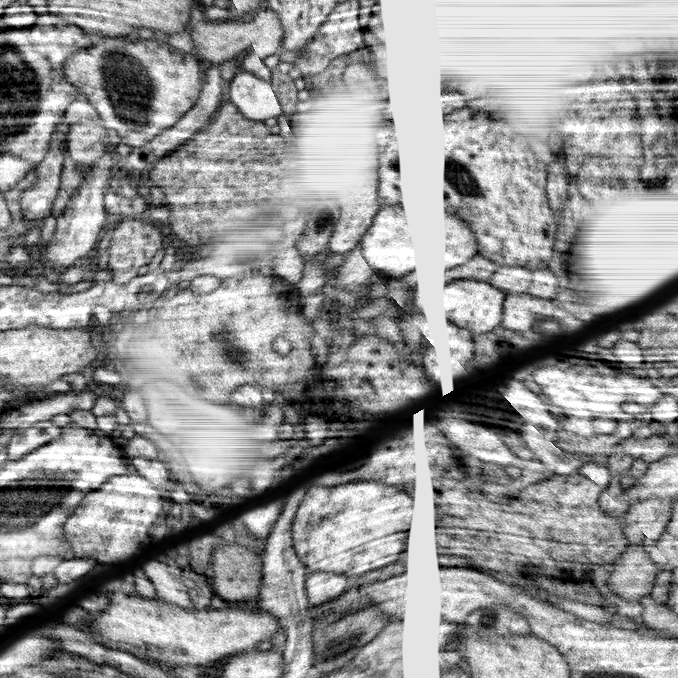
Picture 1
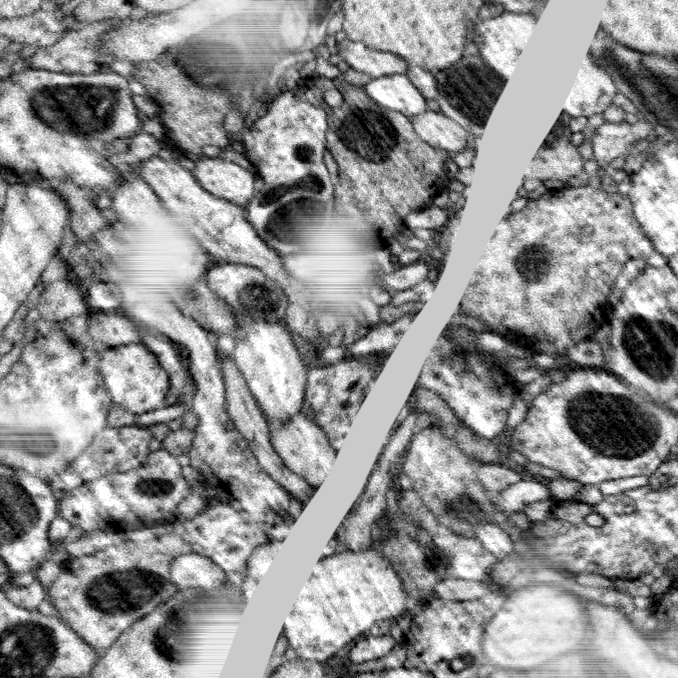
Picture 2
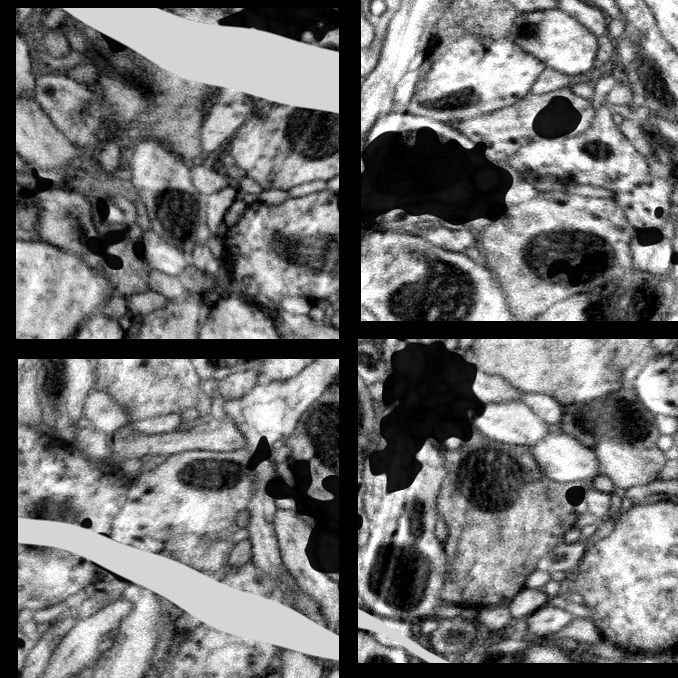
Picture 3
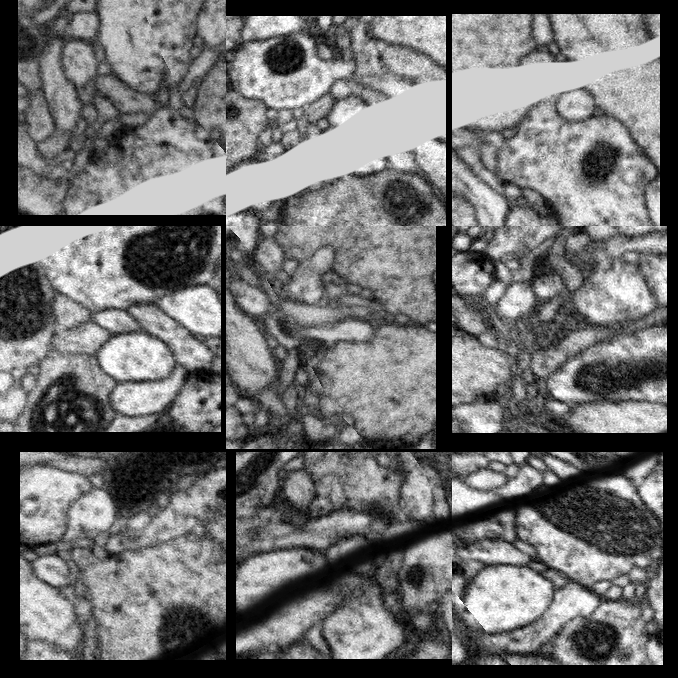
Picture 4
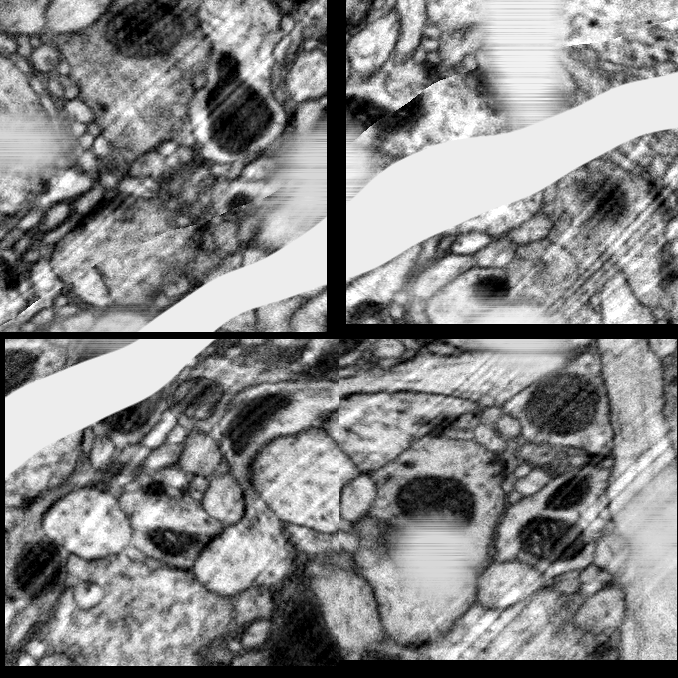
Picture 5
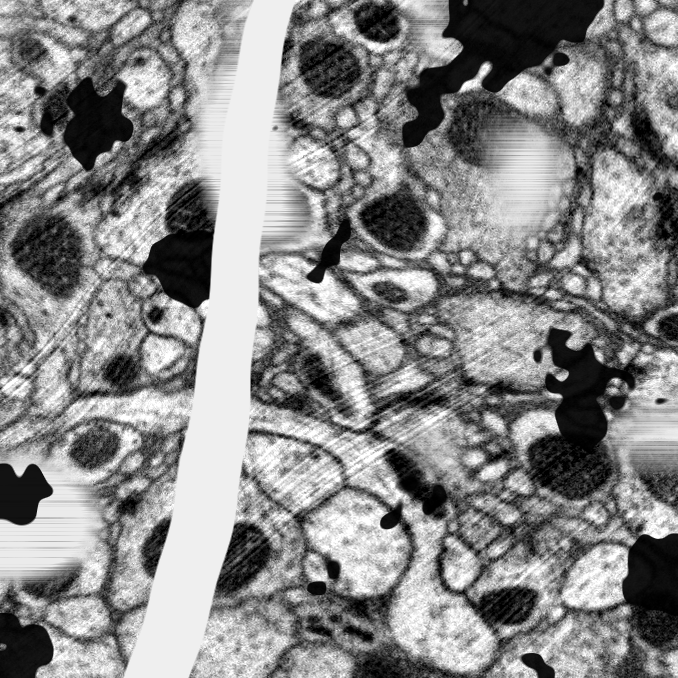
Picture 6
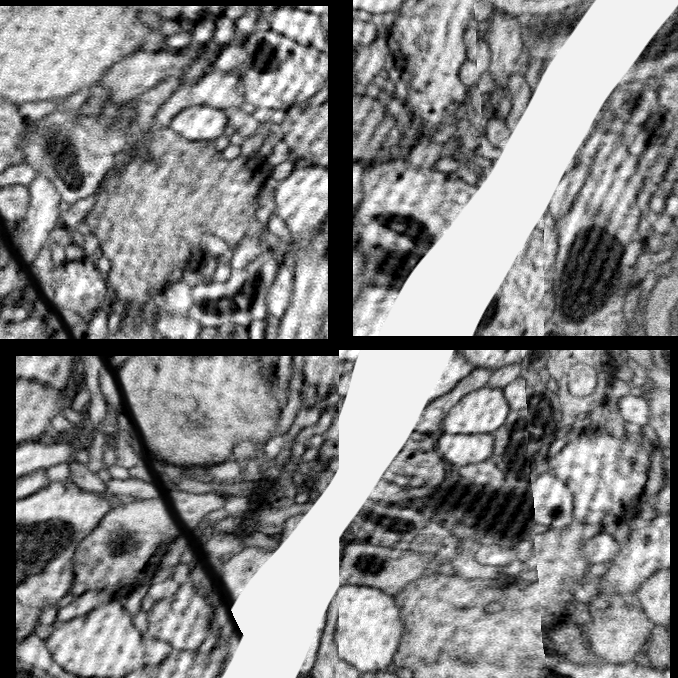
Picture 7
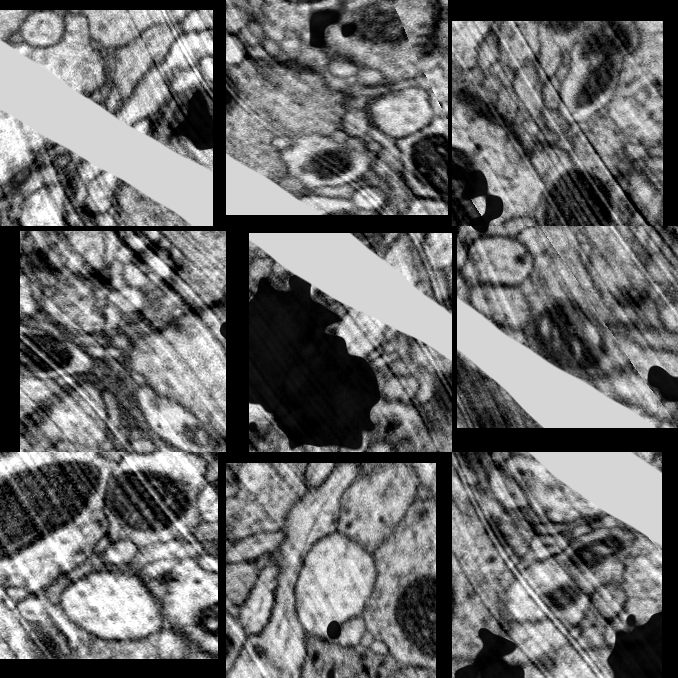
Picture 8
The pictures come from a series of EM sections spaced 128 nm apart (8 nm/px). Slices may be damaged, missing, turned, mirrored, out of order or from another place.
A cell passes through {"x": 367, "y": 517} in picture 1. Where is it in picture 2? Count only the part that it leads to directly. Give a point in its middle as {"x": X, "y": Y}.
{"x": 322, "y": 608}

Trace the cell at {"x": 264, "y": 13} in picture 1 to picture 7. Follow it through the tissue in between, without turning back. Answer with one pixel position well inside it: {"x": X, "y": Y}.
{"x": 221, "y": 90}

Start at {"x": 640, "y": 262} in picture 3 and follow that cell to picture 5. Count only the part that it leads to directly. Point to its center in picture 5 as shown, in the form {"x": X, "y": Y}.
{"x": 354, "y": 502}

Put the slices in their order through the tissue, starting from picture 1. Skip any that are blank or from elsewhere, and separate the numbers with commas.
1, 7, 4, 8, 6, 5, 3, 2

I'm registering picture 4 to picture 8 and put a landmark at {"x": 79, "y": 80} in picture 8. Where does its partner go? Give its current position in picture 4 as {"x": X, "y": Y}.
{"x": 536, "y": 161}

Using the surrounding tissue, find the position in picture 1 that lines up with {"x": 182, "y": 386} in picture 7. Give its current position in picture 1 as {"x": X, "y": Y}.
{"x": 199, "y": 319}

